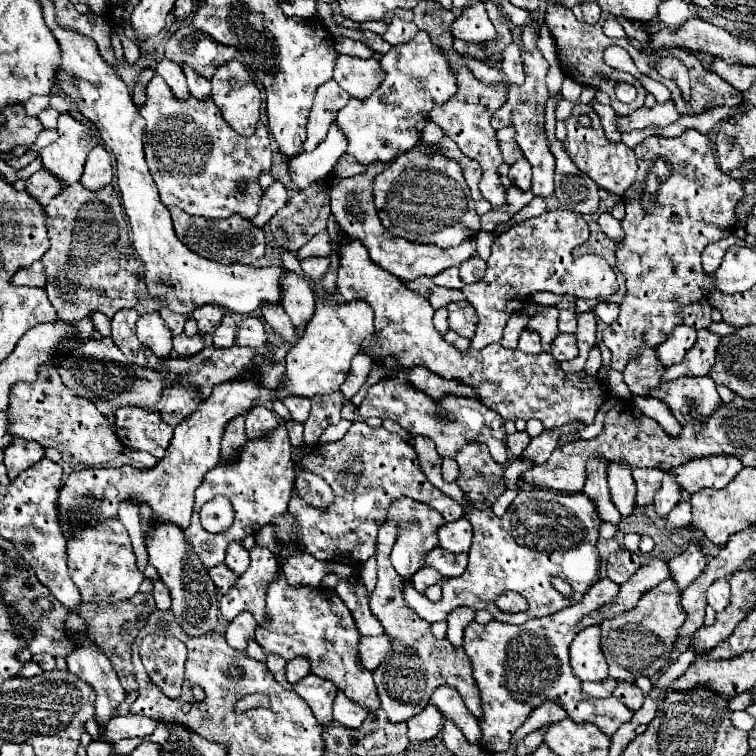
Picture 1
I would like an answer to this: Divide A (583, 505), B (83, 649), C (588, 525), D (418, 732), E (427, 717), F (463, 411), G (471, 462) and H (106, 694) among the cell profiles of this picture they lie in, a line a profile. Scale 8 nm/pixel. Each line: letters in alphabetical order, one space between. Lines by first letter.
A C
B H
D E
F
G

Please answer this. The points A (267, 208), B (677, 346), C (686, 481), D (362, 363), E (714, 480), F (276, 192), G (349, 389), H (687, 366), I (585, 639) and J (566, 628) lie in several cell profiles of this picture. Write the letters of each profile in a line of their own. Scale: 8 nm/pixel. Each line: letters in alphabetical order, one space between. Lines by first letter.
A F
B
C E
D G
H
I
J

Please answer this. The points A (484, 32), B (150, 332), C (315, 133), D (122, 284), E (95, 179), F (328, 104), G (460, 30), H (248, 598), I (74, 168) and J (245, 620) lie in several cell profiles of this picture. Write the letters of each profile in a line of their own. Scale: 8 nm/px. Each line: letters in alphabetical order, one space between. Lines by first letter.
A G
B
C F
D
E
H
I
J

